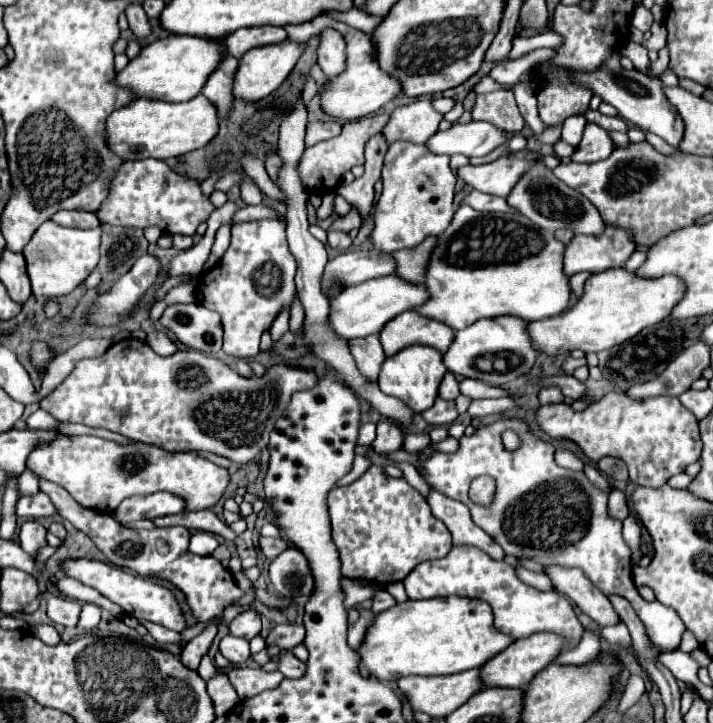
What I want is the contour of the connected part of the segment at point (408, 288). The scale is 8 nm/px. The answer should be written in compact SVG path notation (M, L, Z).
M388 275L382 279L370 279L354 287L346 287L332 303L330 303L330 325L332 329L342 335L344 339L354 337L366 337L370 333L382 331L384 323L392 321L404 311L416 309L426 301L428 291L426 285L414 285L414 283L402 283L398 275Z

